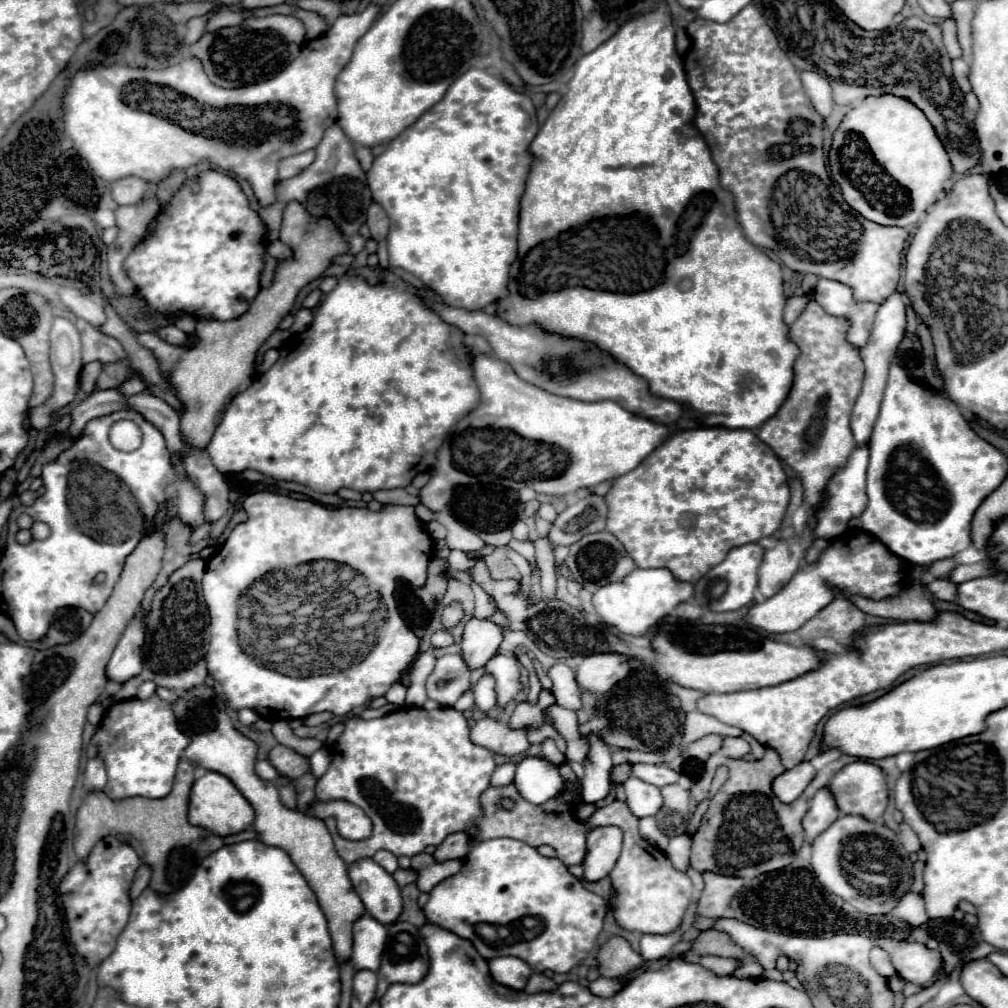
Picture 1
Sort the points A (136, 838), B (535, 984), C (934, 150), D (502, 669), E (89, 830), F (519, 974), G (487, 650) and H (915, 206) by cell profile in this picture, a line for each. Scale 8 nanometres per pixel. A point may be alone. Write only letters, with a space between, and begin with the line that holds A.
A E
B
C H
D
F
G

